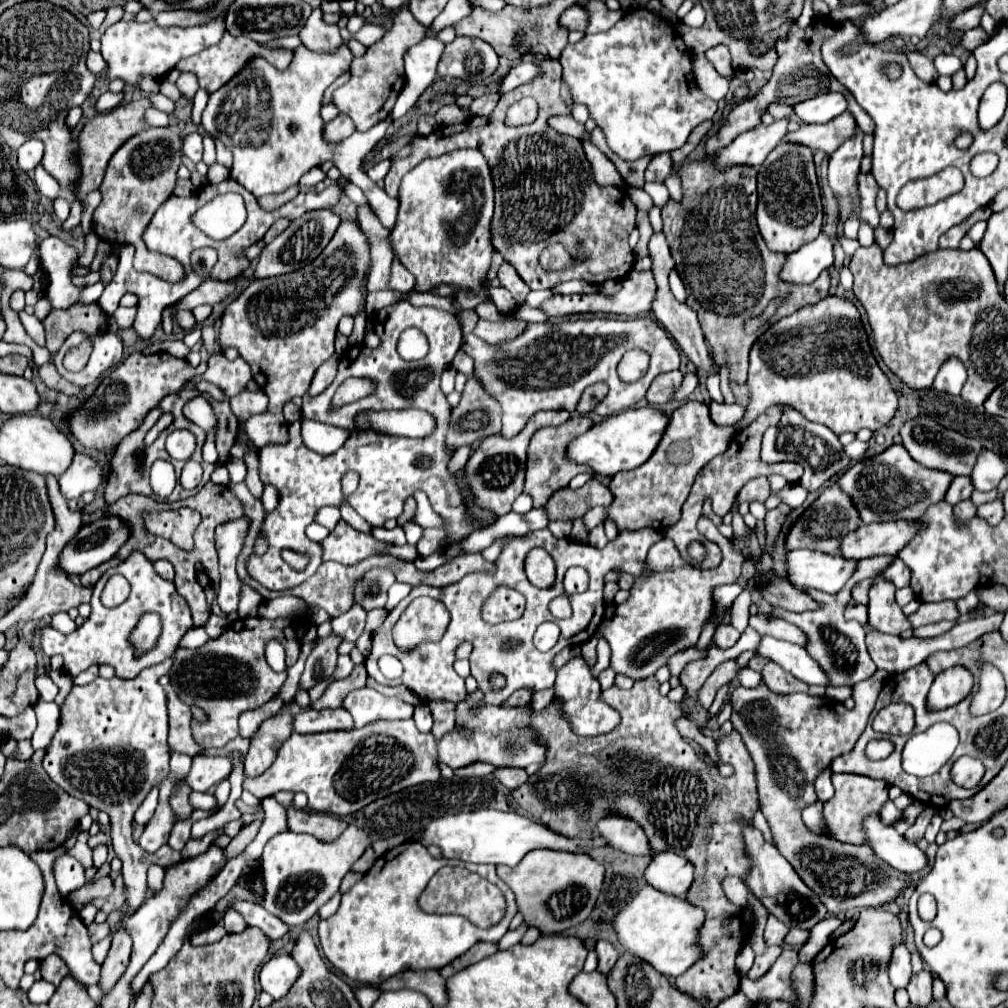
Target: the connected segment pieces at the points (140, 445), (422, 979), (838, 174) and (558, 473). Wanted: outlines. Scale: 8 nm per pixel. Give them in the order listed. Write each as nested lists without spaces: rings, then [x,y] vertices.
[[[186,389],[182,391],[182,395],[172,395],[172,397],[168,397],[170,401],[164,401],[164,403],[160,403],[156,409],[152,409],[152,411],[148,413],[148,417],[144,419],[142,427],[136,429],[134,433],[130,433],[130,435],[116,447],[116,453],[114,453],[112,459],[110,459],[112,469],[110,469],[110,475],[108,475],[108,481],[106,481],[106,489],[104,489],[104,501],[106,501],[108,505],[110,505],[112,501],[124,497],[124,495],[130,495],[130,493],[142,493],[142,495],[154,497],[154,491],[152,491],[152,487],[150,487],[150,465],[152,465],[156,459],[168,457],[168,453],[166,453],[166,449],[164,449],[164,441],[166,441],[166,437],[170,435],[170,431],[164,431],[152,447],[144,447],[144,435],[152,429],[152,425],[154,425],[154,423],[158,421],[158,417],[164,415],[164,413],[172,413],[172,415],[178,419],[182,405],[188,403],[192,397],[194,397],[192,391],[186,391]]]
[[[404,971],[384,981],[378,989],[382,991],[412,989],[426,995],[434,1007],[446,1005],[446,981],[438,975],[438,971]]]
[[[858,129],[854,137],[846,139],[832,155],[832,163],[828,165],[828,181],[830,181],[830,187],[836,195],[848,195],[854,199],[854,203],[858,203],[858,197],[856,197],[856,173],[860,171],[860,159],[862,159],[862,131]]]
[[[572,415],[566,423],[562,423],[558,427],[538,429],[532,435],[530,445],[528,445],[528,459],[526,459],[524,493],[532,497],[534,507],[542,507],[548,501],[548,497],[552,497],[554,491],[564,489],[574,475],[578,475],[578,473],[592,473],[592,469],[584,469],[584,465],[572,465],[572,461],[568,461],[564,457],[564,449],[568,447],[568,441],[572,441],[572,437],[578,437],[580,433],[586,433],[592,425],[594,425],[594,421],[590,417]]]

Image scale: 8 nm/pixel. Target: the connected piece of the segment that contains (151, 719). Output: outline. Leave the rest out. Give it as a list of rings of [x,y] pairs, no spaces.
[[[172,659],[140,671],[134,679],[96,677],[88,685],[74,685],[62,705],[60,727],[42,761],[56,785],[110,815],[112,847],[122,861],[126,885],[126,913],[134,913],[142,905],[148,891],[146,871],[152,865],[152,855],[132,839],[132,817],[150,789],[158,787],[170,773],[166,693],[158,683],[170,665]]]

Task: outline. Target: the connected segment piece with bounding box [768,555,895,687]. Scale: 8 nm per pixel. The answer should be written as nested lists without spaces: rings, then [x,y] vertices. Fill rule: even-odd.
[[[882,555],[858,561],[854,574],[846,581],[846,585],[836,595],[812,591],[812,599],[818,601],[818,605],[820,605],[816,611],[792,613],[792,611],[786,611],[782,607],[774,607],[772,613],[768,613],[768,617],[772,617],[772,619],[784,619],[784,621],[788,621],[788,623],[792,623],[792,625],[796,625],[798,629],[804,631],[804,635],[806,635],[806,651],[824,669],[824,673],[828,675],[828,681],[830,681],[828,685],[830,687],[840,687],[840,685],[854,687],[856,683],[872,677],[876,673],[876,669],[878,669],[874,665],[874,661],[870,659],[870,655],[868,655],[868,649],[866,649],[866,643],[864,643],[864,637],[866,637],[864,627],[862,625],[844,625],[846,621],[844,621],[842,613],[844,613],[846,603],[852,599],[850,597],[852,585],[855,585],[867,575],[871,575],[871,578],[874,578],[877,572],[888,567],[894,558],[895,556]]]

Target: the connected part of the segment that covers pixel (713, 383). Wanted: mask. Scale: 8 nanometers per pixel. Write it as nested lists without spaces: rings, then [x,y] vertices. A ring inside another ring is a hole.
[[[718,373],[708,375],[708,379],[706,379],[706,387],[708,387],[708,393],[710,393],[712,399],[716,399],[716,401],[720,401],[720,403],[724,401],[722,391],[720,391],[720,375],[718,375]]]

